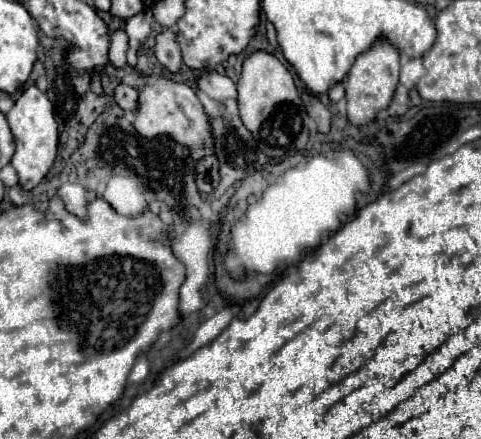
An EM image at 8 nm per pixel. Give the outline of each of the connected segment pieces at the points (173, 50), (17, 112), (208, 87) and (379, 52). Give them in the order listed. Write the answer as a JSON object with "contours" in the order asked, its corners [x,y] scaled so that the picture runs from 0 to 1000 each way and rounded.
{"contours":[[[[339,68],[331,82],[326,82],[326,96],[322,96],[322,128],[331,137],[331,146],[351,159],[356,169],[368,169],[380,150],[380,137],[376,137],[376,123],[368,123],[368,91],[364,91],[364,73],[360,68]]],[[[56,196],[44,219],[31,228],[27,251],[15,260],[19,292],[31,310],[31,355],[23,364],[27,383],[35,387],[40,401],[40,424],[60,437],[69,433],[106,387],[114,360],[119,360],[119,323],[123,323],[123,301],[119,301],[119,278],[110,264],[110,241],[102,223],[77,200],[77,196]]],[[[451,164],[422,169],[414,178],[414,205],[422,205],[430,219],[439,219],[451,232],[468,232],[476,223],[493,223],[493,191]]],[[[788,91],[771,114],[742,128],[721,178],[726,178],[726,187],[717,187],[721,273],[746,292],[767,287],[792,251],[809,246],[821,219],[821,200],[830,191],[830,118],[800,91]]]]}

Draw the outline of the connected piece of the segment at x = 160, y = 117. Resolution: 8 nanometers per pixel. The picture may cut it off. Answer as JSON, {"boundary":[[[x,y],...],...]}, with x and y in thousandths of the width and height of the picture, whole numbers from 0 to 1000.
{"boundary":[[[331,178],[318,196],[301,200],[289,210],[289,251],[281,260],[281,296],[318,319],[326,310],[347,310],[360,323],[385,333],[393,342],[397,364],[405,369],[405,392],[410,392],[410,428],[422,442],[435,442],[443,433],[443,374],[430,378],[426,360],[443,360],[443,305],[439,305],[439,282],[426,260],[422,237],[414,232],[410,214],[401,200],[376,187],[360,187],[351,178]]]}

